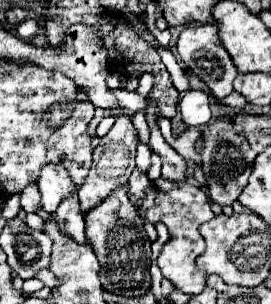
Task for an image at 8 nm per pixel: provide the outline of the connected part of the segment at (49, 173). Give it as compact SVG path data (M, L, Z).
M49 164L45 166L45 170L41 170L41 178L39 178L39 192L41 192L41 204L43 210L49 214L55 214L57 206L71 196L71 192L75 190L73 180L69 178L67 170L63 166L57 164Z

